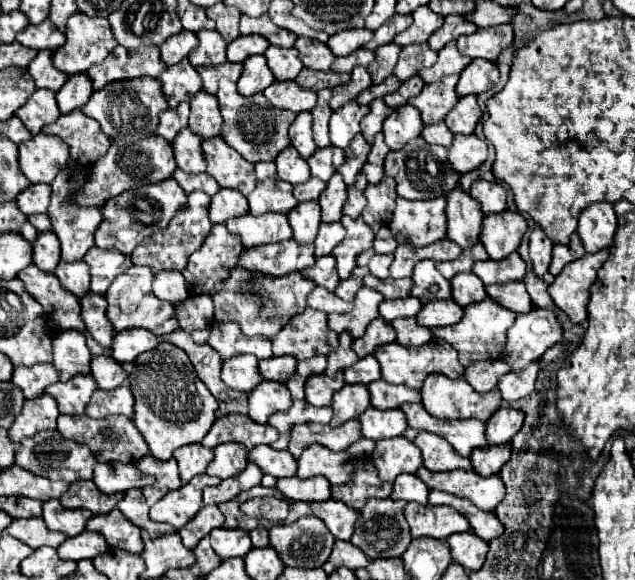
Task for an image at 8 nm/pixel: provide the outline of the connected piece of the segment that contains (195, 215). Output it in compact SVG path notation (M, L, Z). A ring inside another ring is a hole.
M192 191L188 195L186 207L182 211L178 211L178 215L174 215L174 219L170 219L168 227L150 235L150 239L144 239L134 251L132 251L132 263L134 265L146 265L154 271L162 271L162 269L174 269L174 271L182 271L186 267L188 257L200 249L200 245L204 243L204 239L210 233L210 219L208 219L208 205L210 205L210 197L202 191Z

